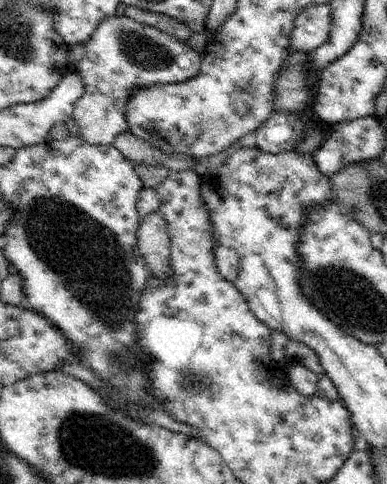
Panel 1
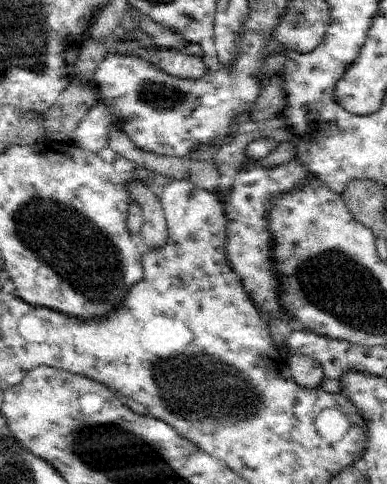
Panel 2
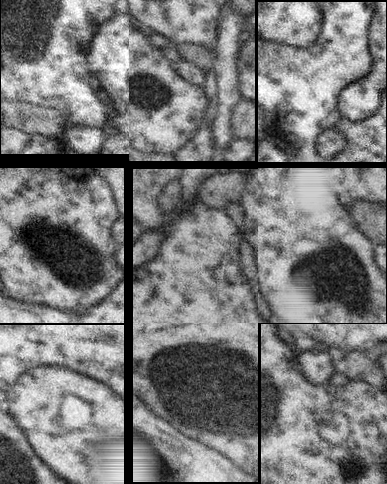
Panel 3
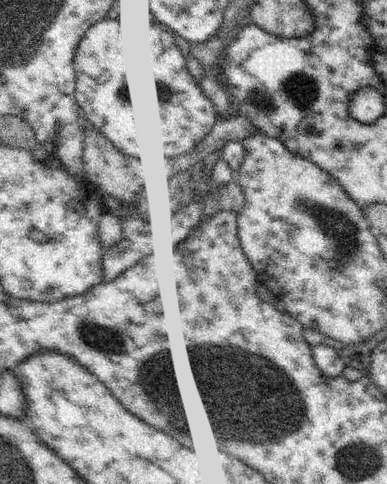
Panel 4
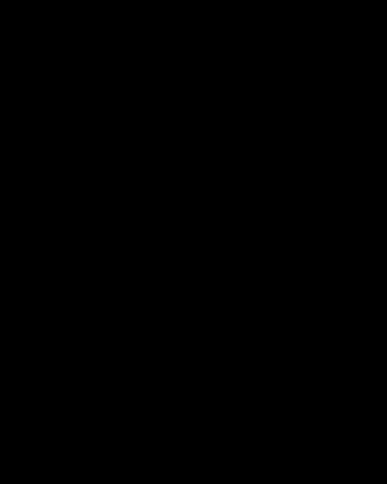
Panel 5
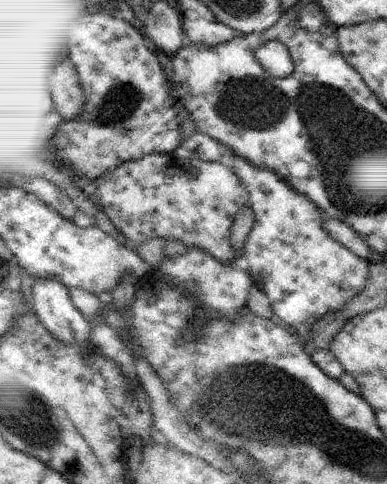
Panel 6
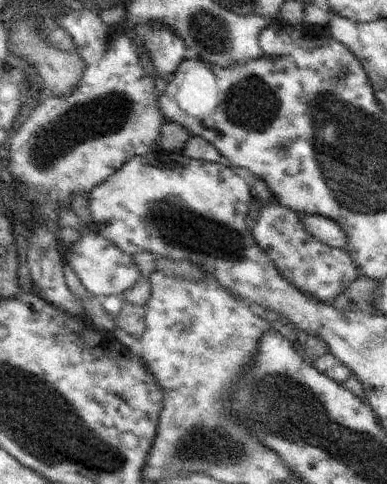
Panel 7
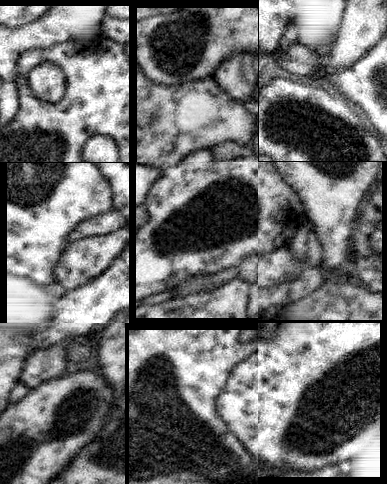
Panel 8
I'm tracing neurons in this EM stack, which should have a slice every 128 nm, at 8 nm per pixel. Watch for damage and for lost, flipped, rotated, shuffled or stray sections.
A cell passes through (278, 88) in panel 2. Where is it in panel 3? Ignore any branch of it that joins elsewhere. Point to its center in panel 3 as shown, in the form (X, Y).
(246, 124)

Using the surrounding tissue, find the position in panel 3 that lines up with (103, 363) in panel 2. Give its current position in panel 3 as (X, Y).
(97, 365)

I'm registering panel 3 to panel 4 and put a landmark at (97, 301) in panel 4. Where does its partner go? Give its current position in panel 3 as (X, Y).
(105, 305)

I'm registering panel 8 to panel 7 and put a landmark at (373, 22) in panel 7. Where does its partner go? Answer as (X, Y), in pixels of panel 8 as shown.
(13, 27)

